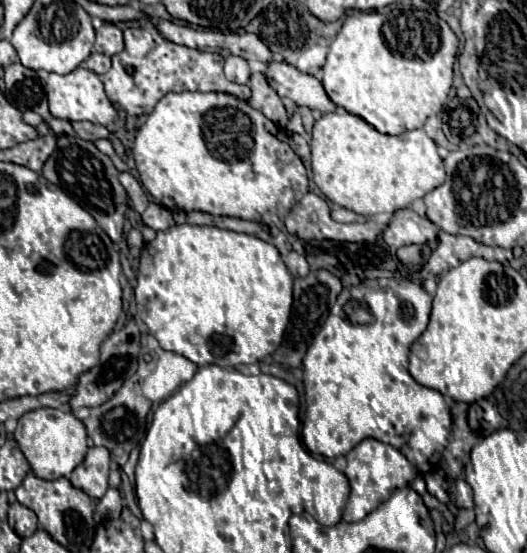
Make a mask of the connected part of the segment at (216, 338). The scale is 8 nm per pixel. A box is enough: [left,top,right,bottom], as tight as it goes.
[135,223,293,367]

